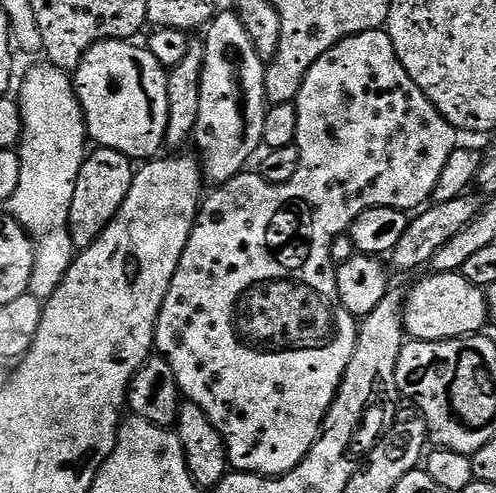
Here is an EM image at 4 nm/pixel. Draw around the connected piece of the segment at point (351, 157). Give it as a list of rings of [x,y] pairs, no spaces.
[[[385,28],[357,33],[355,37],[345,37],[340,44],[334,45],[327,53],[320,55],[320,59],[316,59],[316,63],[312,63],[312,67],[306,73],[296,104],[298,122],[294,144],[300,151],[300,167],[296,175],[292,175],[288,183],[273,185],[253,172],[243,171],[226,184],[217,186],[213,190],[215,193],[211,197],[209,194],[201,202],[198,220],[190,232],[190,238],[184,247],[184,255],[176,267],[176,275],[172,275],[168,295],[164,295],[158,321],[154,324],[154,343],[157,352],[165,357],[172,367],[183,398],[191,405],[198,405],[200,411],[208,415],[212,427],[220,431],[226,444],[226,454],[230,456],[231,466],[239,473],[259,473],[261,477],[282,477],[286,473],[291,473],[306,458],[308,451],[312,451],[322,432],[322,420],[325,419],[326,412],[330,410],[330,404],[338,393],[342,376],[356,347],[359,322],[340,303],[334,274],[336,266],[330,254],[332,243],[349,230],[350,224],[365,209],[392,207],[411,211],[410,209],[417,210],[425,206],[434,196],[436,179],[440,179],[440,171],[444,171],[448,155],[452,155],[452,151],[459,144],[459,134],[454,126],[449,125],[438,114],[436,107],[424,95],[424,91],[420,91],[420,87],[416,87],[408,71],[404,71],[392,47],[390,34]]]

